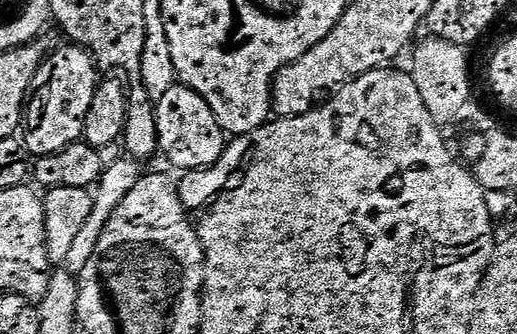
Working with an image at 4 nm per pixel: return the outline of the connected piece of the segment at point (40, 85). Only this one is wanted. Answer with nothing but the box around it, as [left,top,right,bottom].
[22,46,98,159]

